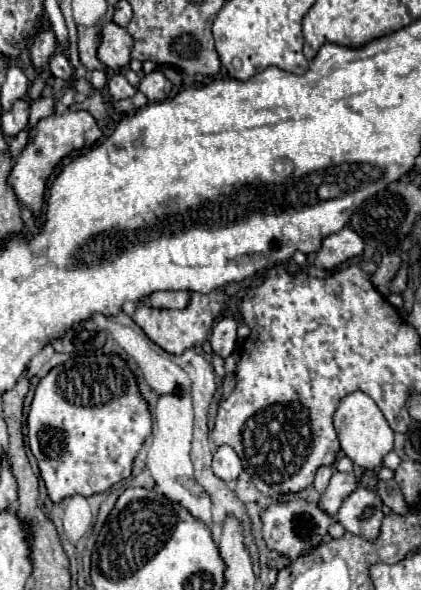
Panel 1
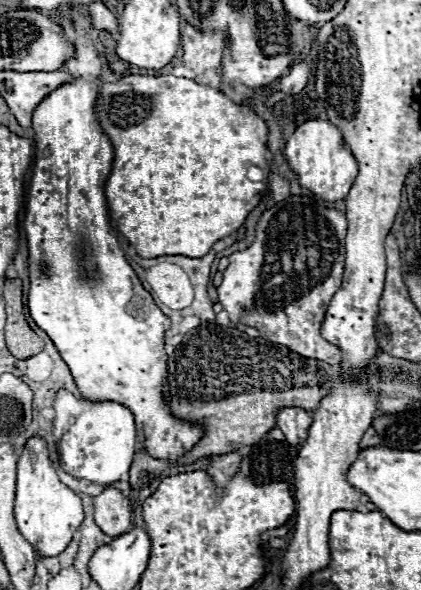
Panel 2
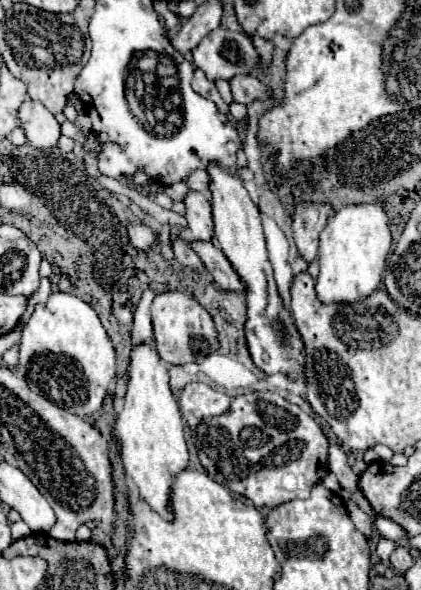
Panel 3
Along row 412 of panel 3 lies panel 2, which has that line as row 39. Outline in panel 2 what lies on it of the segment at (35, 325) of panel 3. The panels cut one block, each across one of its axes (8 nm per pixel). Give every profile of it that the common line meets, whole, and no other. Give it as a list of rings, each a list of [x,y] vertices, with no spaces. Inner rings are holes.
[[[84,6],[52,12],[52,18],[64,28],[66,36],[76,44],[76,56],[64,64],[64,70],[68,70],[74,76],[74,80],[54,90],[34,110],[32,116],[34,168],[28,182],[28,200],[24,216],[30,274],[28,310],[32,320],[56,344],[82,396],[88,400],[116,400],[128,406],[136,418],[140,448],[154,458],[176,460],[202,438],[202,428],[172,416],[164,402],[162,382],[166,378],[166,362],[160,362],[160,358],[164,356],[164,332],[170,328],[170,320],[154,304],[150,292],[142,288],[134,268],[124,258],[124,250],[118,246],[116,232],[110,226],[104,184],[112,170],[114,152],[94,112],[100,84],[98,76],[102,72],[102,58],[96,50],[92,22]]]

